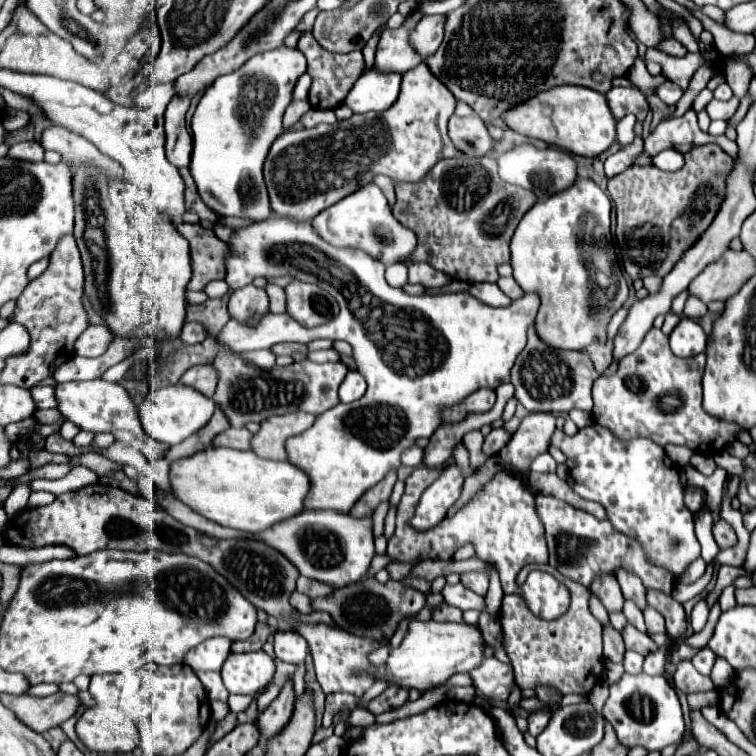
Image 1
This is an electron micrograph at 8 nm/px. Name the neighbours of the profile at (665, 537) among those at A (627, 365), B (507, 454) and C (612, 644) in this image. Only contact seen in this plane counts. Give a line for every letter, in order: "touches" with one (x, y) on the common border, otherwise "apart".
A: touches (626, 440)
B: touches (550, 437)
C: apart

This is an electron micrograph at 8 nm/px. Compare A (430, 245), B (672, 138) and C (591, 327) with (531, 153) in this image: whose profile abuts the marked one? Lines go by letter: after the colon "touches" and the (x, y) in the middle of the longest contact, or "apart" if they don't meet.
A: touches (508, 183)
B: apart
C: touches (559, 192)

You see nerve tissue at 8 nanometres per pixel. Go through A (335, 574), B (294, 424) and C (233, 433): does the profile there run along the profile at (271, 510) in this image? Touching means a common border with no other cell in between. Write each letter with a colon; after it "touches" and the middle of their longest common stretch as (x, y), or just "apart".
A: touches (276, 523)
B: touches (266, 458)
C: touches (229, 447)

